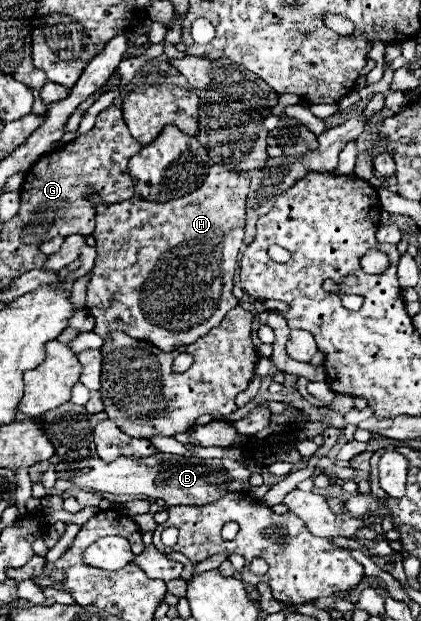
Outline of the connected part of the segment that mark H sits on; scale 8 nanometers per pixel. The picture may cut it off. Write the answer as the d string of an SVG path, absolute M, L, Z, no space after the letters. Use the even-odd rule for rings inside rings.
M214 164L212 170L208 172L204 184L192 192L192 194L186 194L182 198L176 198L176 200L170 200L170 202L164 202L164 204L156 204L156 202L146 202L146 200L140 200L140 198L130 198L126 202L120 202L120 204L104 204L92 190L88 194L88 200L92 202L94 210L96 210L96 230L94 230L94 238L96 238L96 264L92 268L92 278L88 282L88 292L86 292L86 310L90 310L90 314L96 318L96 328L94 332L102 338L106 338L110 332L114 330L122 330L126 332L128 336L136 338L136 340L146 340L154 346L158 346L160 350L164 352L174 352L176 348L184 346L184 344L190 344L190 342L196 342L198 338L206 336L214 326L218 326L222 322L222 318L226 316L228 310L232 310L238 300L234 298L232 294L232 278L234 278L234 272L236 272L236 256L238 256L238 250L242 246L242 238L244 238L244 222L246 222L246 208L244 208L244 202L246 202L248 196L248 186L250 186L250 176L248 172L238 172L236 168L232 166L220 166L220 164Z

